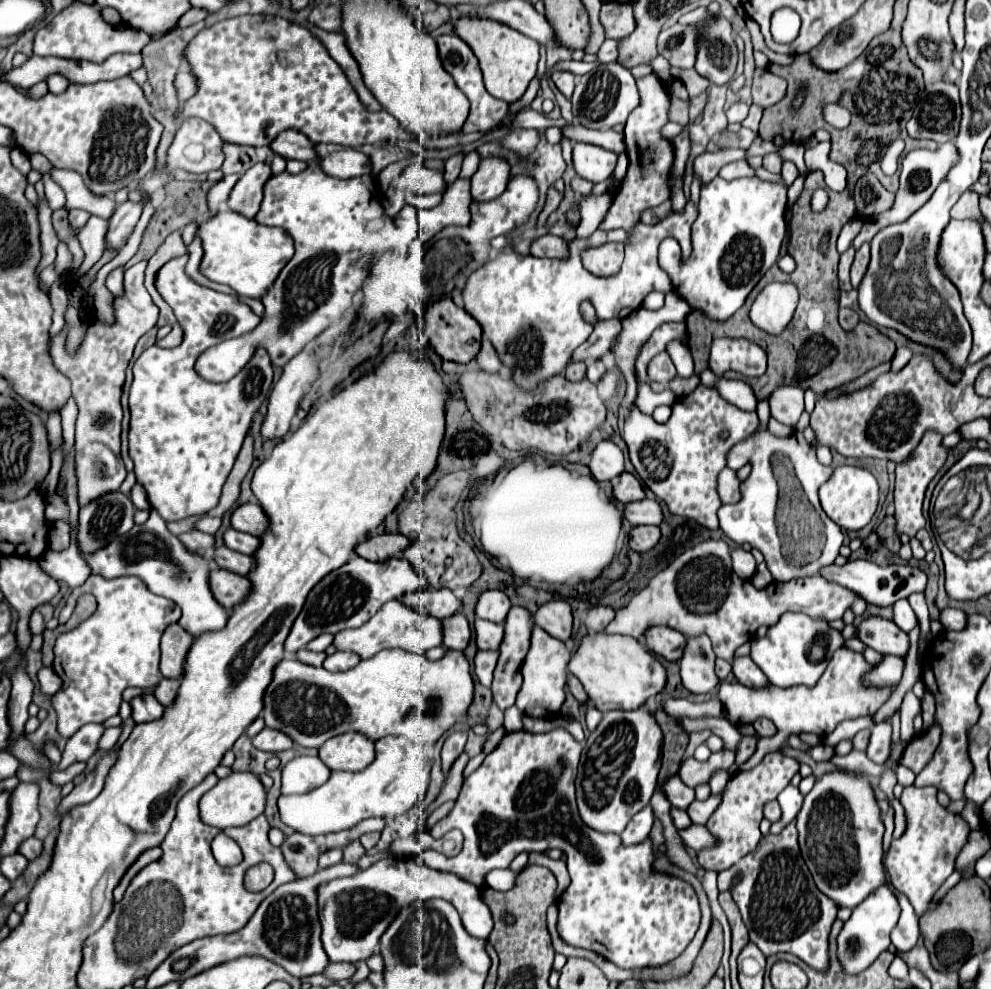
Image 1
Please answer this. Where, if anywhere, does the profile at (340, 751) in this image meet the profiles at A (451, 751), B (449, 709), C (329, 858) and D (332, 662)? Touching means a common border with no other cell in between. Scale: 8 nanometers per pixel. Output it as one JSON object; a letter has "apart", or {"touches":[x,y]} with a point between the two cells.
{"A":"apart","B":{"touches":[346,733]},"C":"apart","D":"apart"}

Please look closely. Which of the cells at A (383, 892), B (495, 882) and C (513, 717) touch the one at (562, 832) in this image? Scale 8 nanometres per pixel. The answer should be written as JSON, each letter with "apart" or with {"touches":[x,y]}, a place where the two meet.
{"A":{"touches":[453,873]},"B":{"touches":[490,871]},"C":{"touches":[515,731]}}

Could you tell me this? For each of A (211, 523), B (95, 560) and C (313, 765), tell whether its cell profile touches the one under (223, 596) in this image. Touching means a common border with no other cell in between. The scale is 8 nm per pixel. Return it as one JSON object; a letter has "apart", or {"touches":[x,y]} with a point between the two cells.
{"A":"apart","B":{"touches":[214,593]},"C":"apart"}

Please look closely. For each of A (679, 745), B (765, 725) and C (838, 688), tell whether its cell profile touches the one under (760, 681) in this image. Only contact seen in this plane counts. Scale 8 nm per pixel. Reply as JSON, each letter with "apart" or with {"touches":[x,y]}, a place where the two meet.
{"A":"apart","B":"apart","C":{"touches":[750,687]}}

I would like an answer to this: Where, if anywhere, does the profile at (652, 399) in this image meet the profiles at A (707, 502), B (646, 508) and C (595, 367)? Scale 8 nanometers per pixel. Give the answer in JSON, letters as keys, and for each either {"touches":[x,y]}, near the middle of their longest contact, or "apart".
{"A":{"touches":[641,410]},"B":"apart","C":"apart"}

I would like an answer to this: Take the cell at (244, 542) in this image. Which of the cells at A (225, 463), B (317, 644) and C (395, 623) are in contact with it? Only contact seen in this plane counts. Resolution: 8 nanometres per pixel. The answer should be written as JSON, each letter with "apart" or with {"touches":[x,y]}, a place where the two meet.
{"A":"apart","B":"apart","C":"apart"}

